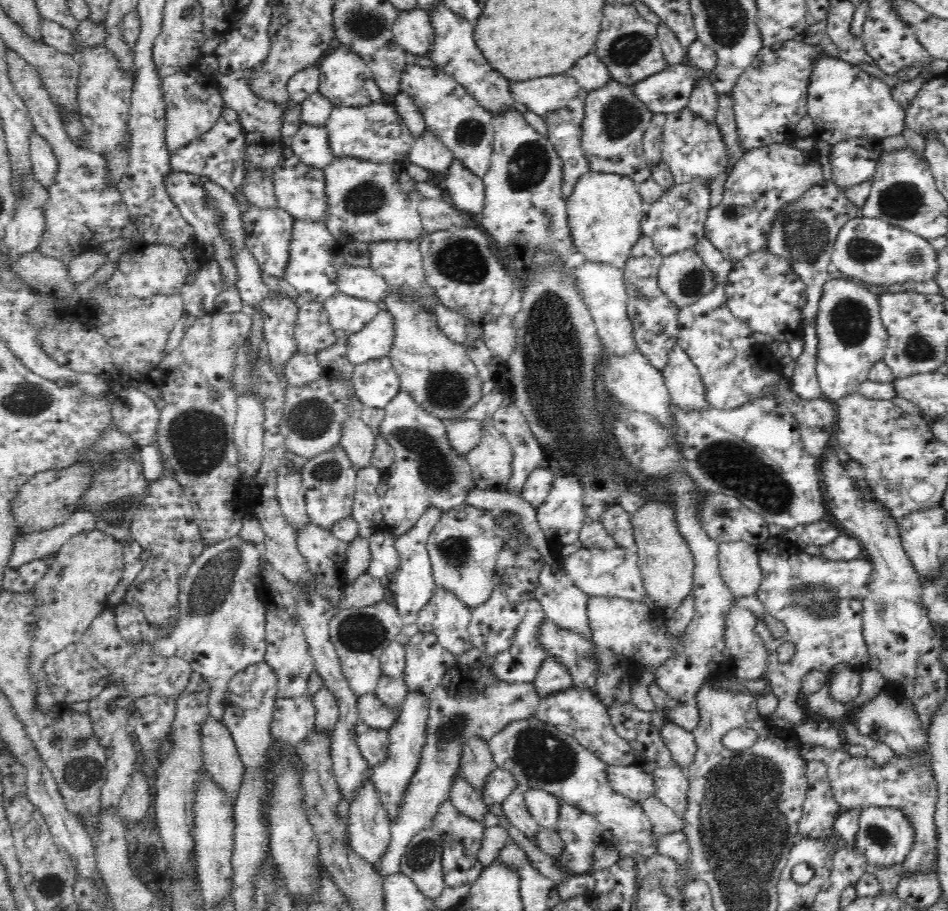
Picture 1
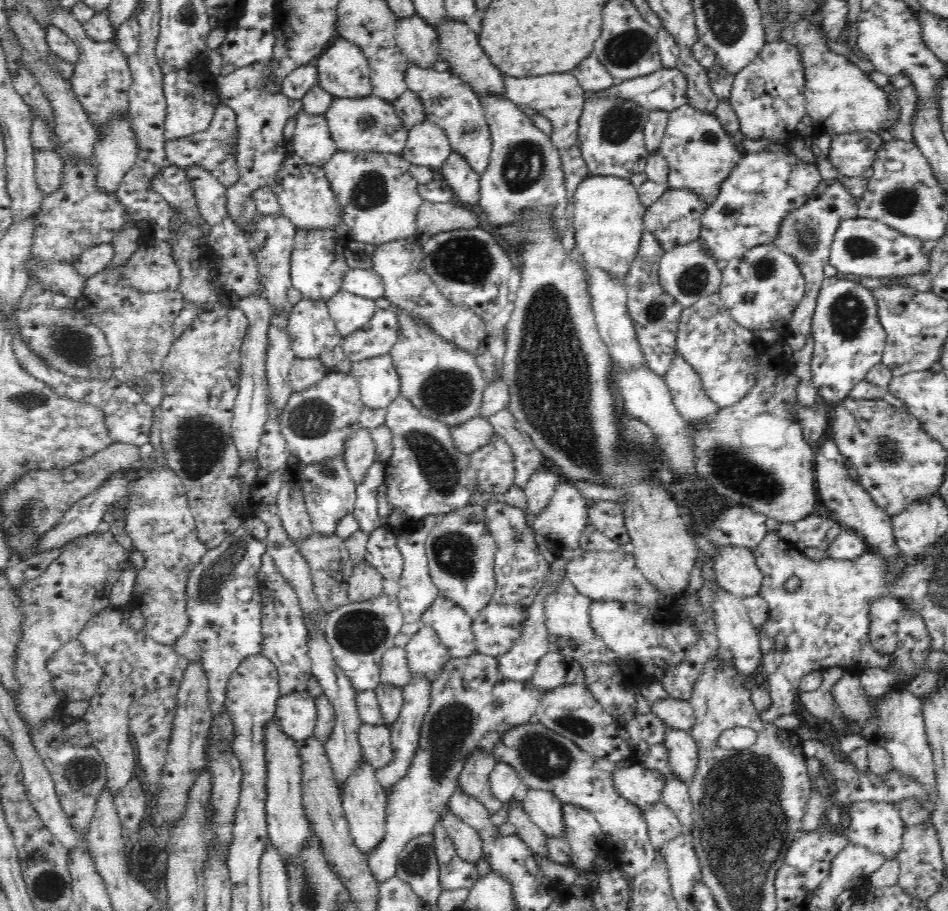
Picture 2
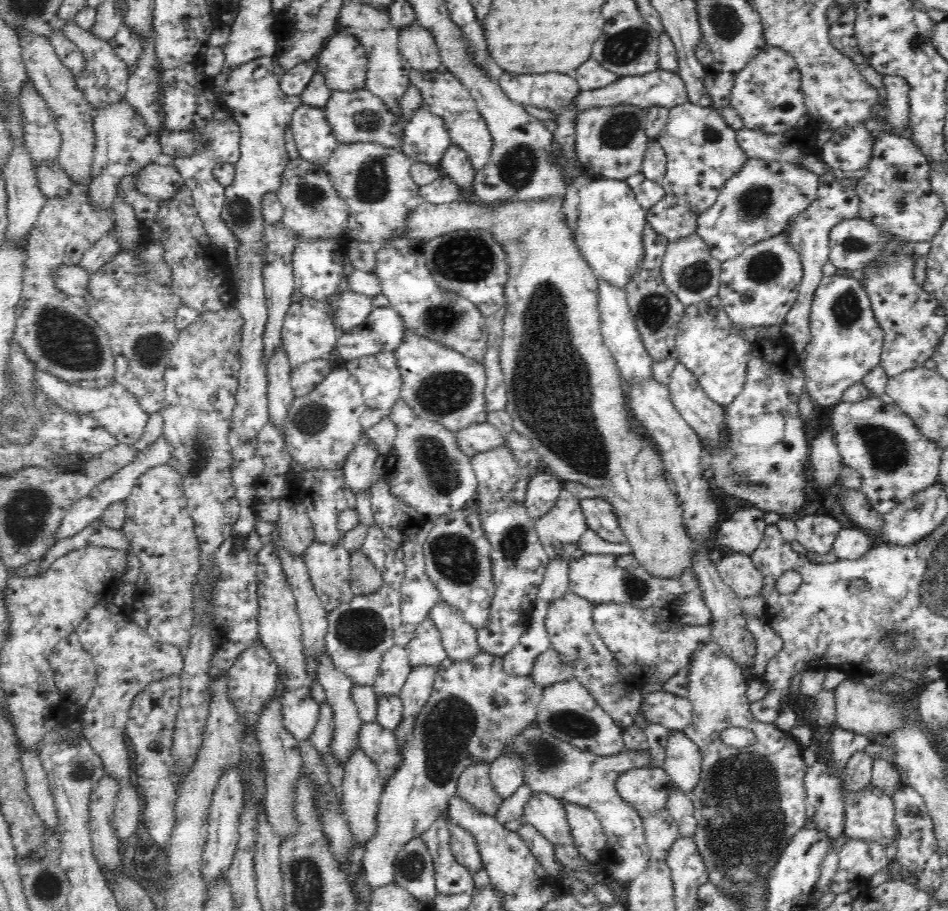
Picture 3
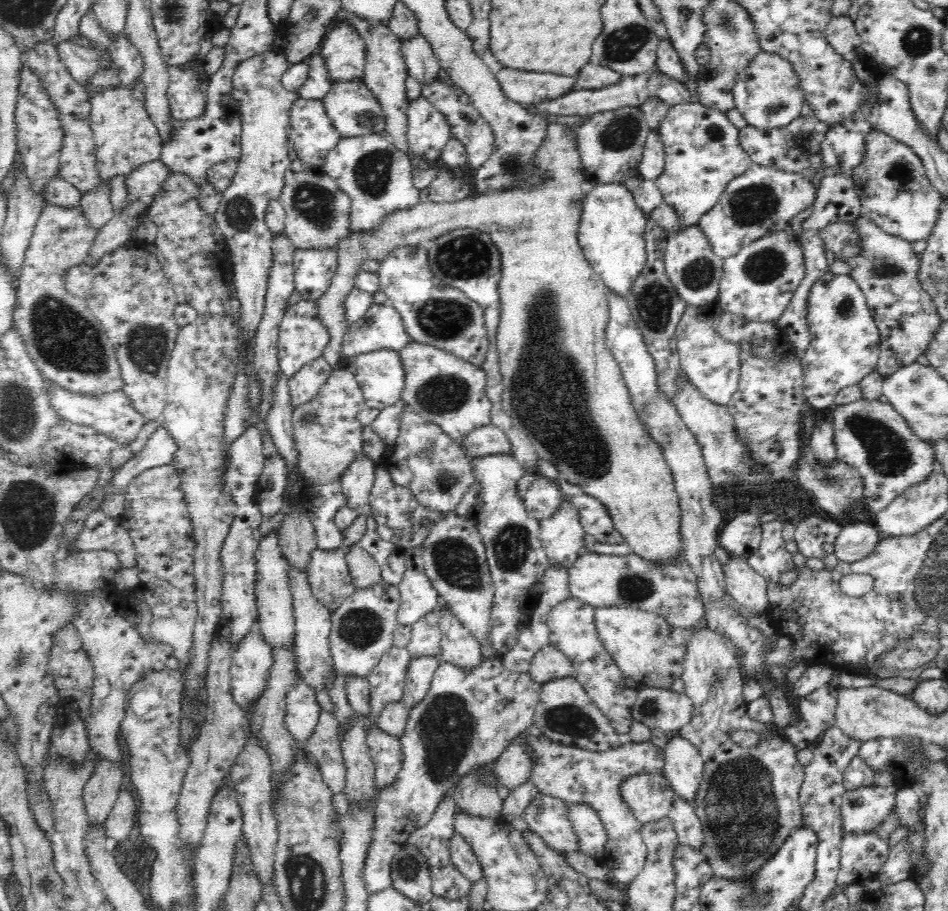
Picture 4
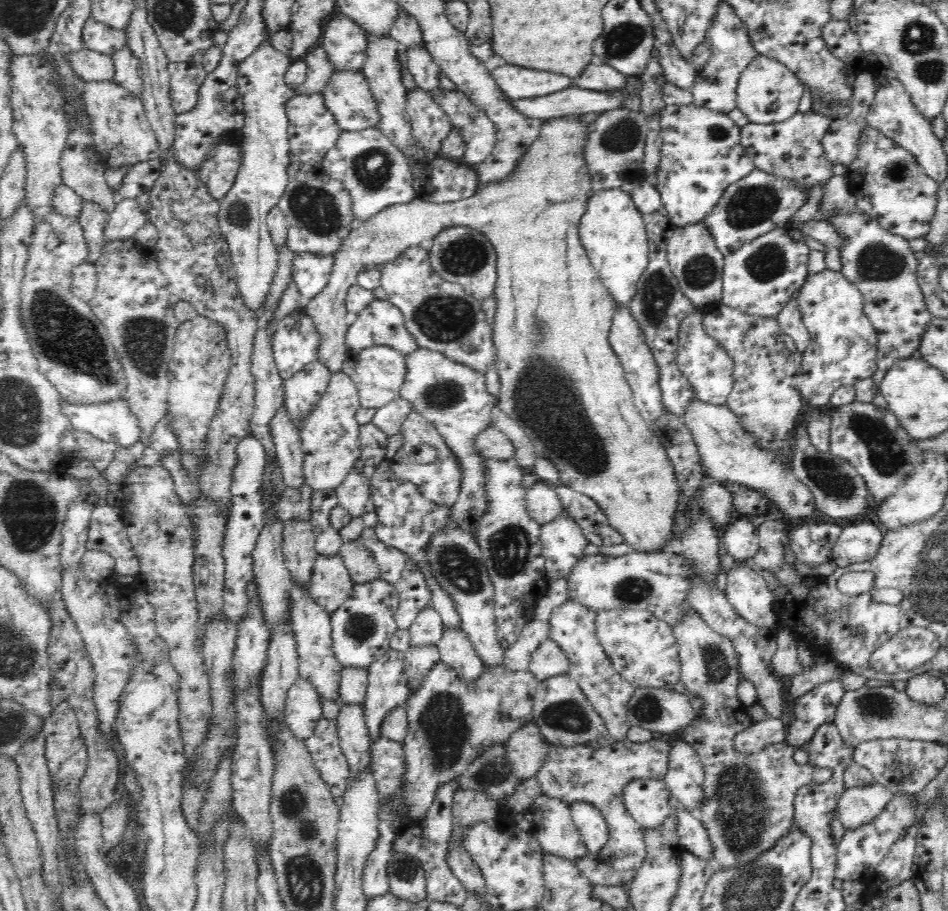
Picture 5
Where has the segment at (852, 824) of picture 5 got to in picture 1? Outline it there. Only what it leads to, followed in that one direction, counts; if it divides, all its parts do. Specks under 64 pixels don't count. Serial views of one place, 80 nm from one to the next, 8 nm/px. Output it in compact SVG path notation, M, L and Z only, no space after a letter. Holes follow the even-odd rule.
M863 806L859 809L859 829L855 846L866 855L868 863L877 869L902 864L915 843L915 830L909 818L900 809L892 807Z

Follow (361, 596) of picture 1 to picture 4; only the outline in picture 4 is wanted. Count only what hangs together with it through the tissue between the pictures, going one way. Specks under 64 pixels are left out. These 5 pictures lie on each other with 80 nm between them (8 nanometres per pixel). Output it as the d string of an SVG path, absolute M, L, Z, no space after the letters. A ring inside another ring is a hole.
M360 544L342 546L346 553L346 560L352 577L352 583L358 590L373 588L376 583L382 582L380 565L372 555Z

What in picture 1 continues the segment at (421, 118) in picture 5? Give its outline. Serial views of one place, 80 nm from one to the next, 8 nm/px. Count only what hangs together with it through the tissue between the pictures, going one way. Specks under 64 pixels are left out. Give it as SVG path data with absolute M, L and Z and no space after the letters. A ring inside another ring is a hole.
M428 129L422 136L414 137L414 144L408 152L408 164L417 164L428 171L444 174L454 159L453 153Z

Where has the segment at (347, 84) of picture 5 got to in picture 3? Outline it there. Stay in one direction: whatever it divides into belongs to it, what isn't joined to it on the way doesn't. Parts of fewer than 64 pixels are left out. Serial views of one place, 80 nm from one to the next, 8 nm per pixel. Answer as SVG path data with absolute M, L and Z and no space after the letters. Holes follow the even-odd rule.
M367 88L353 91L333 90L326 103L326 117L331 131L339 144L350 146L364 142L374 142L383 148L401 148L403 146L404 124L396 120L390 109Z

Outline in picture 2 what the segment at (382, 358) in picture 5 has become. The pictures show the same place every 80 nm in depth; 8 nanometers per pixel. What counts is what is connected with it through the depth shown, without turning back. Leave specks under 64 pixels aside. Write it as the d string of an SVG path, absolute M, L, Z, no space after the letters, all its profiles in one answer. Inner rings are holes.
M391 353L352 363L349 373L358 381L365 406L387 409L401 395L400 377Z

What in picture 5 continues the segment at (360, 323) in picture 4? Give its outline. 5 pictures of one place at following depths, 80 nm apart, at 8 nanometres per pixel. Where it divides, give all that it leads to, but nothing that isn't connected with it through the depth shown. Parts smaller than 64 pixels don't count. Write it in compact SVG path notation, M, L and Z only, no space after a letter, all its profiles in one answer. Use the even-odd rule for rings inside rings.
M372 299L349 326L345 345L350 352L373 346L390 346L402 354L410 354L419 346L406 328L402 311L387 299Z

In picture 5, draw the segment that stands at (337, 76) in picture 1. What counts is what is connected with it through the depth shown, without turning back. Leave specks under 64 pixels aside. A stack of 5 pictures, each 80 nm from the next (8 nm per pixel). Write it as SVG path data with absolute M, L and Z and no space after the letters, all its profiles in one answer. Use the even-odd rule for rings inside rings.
M336 11L323 30L322 46L334 70L357 71L366 62L368 41L366 32L352 18Z

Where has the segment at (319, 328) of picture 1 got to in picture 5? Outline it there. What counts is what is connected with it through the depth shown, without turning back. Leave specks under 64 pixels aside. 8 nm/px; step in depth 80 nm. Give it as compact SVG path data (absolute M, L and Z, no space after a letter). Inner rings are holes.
M304 303L296 310L293 310L286 318L280 320L272 335L272 346L276 368L284 381L300 372L306 364L317 360L320 341L321 338L313 320L306 314Z

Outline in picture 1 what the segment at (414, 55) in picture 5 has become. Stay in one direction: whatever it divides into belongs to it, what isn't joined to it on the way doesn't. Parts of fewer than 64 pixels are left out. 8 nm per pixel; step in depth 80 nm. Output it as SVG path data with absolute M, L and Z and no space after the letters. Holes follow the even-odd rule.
M421 8L400 11L393 26L393 35L408 54L427 57L435 36L430 16Z

